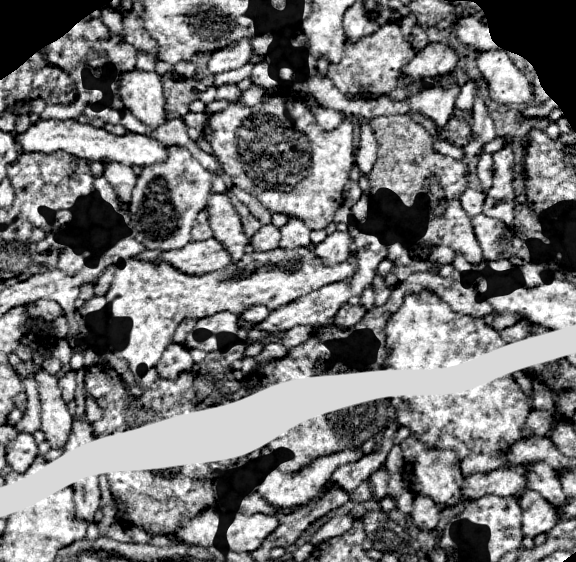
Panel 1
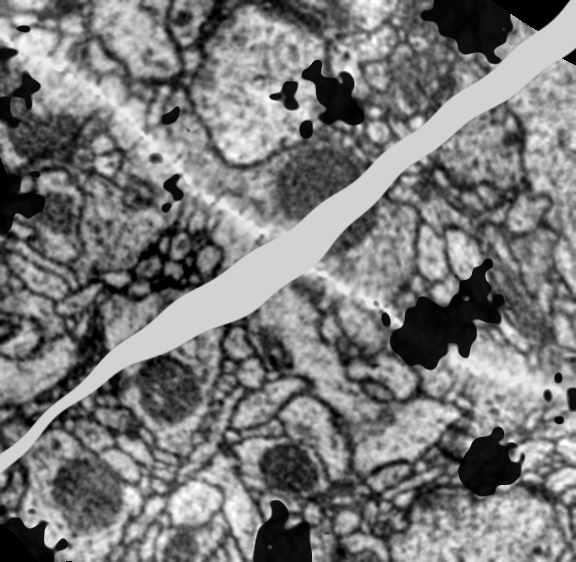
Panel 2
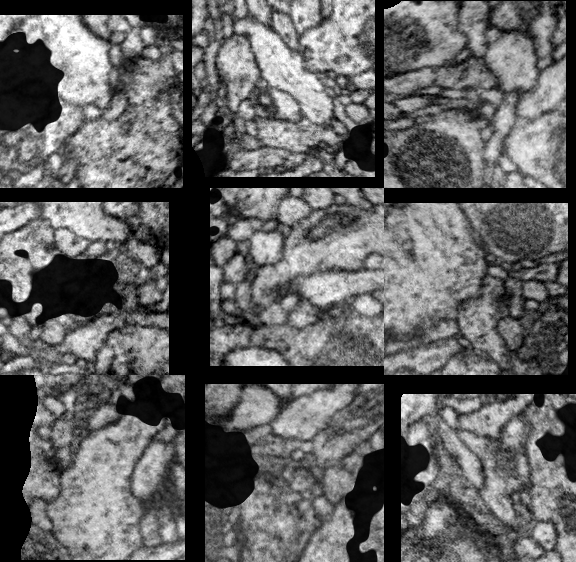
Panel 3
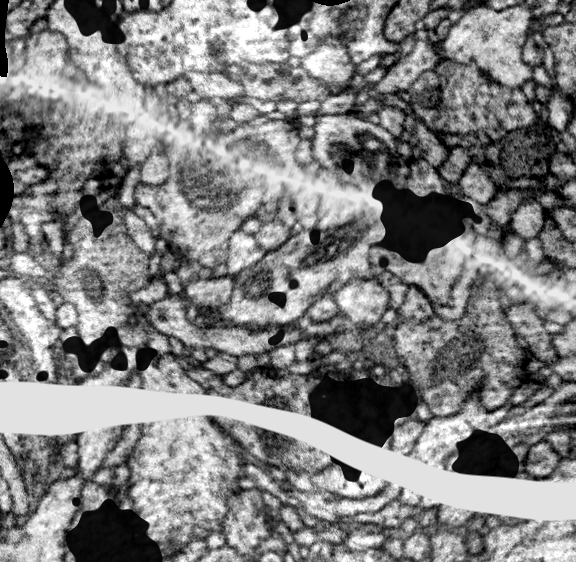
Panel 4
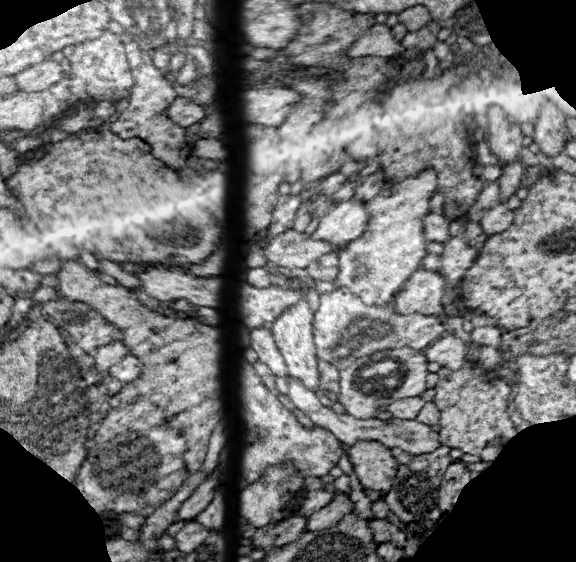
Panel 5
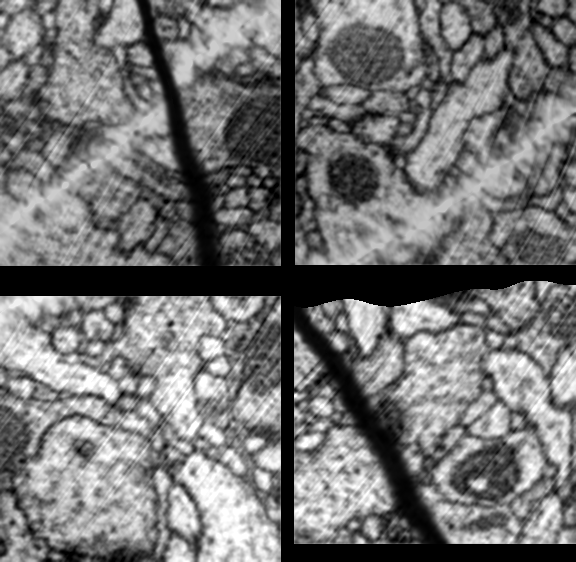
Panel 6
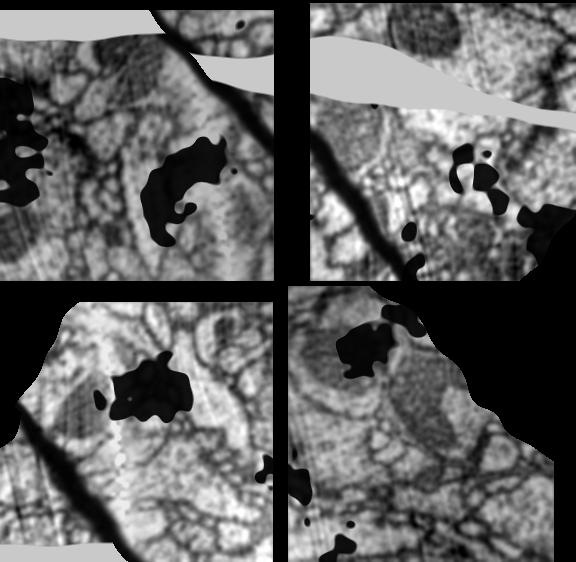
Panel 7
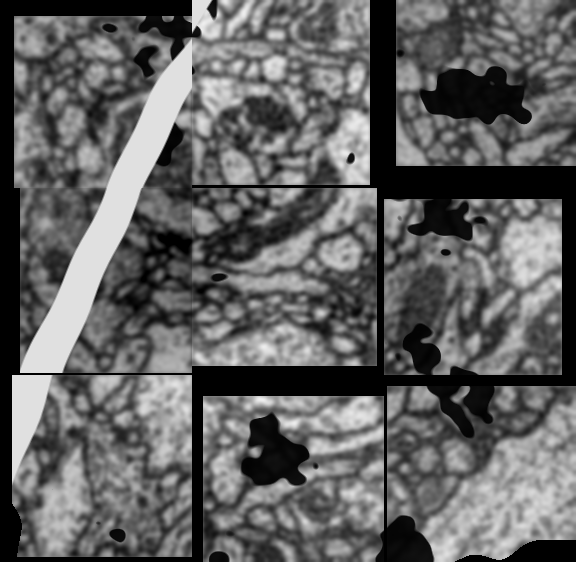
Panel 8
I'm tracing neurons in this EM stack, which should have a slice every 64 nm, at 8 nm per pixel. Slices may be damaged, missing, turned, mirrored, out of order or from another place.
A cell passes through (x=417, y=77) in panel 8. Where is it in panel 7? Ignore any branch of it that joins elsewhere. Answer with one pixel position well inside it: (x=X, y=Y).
(x=66, y=89)

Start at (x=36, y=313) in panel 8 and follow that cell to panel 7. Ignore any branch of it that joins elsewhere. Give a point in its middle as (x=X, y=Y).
(x=378, y=439)

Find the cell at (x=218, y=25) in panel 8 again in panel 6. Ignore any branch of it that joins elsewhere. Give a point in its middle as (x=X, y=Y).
(x=575, y=369)

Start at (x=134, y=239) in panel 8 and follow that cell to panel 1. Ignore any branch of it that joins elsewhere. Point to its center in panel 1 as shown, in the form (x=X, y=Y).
(x=368, y=151)

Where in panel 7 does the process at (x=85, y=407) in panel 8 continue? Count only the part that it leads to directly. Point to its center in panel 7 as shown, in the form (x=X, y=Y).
(x=498, y=484)

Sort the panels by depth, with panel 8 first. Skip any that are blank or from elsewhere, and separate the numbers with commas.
8, 4, 1, 3, 2, 6, 5, 7

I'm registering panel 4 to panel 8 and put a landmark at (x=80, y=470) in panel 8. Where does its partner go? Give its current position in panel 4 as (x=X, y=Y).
(x=59, y=533)

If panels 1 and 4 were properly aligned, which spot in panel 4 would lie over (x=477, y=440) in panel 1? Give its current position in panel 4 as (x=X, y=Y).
(x=195, y=527)

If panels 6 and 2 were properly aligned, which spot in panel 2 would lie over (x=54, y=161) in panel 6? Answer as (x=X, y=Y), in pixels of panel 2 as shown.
(x=551, y=330)

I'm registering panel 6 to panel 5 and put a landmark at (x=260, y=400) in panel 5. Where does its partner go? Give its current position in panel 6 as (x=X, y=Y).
(x=327, y=200)

